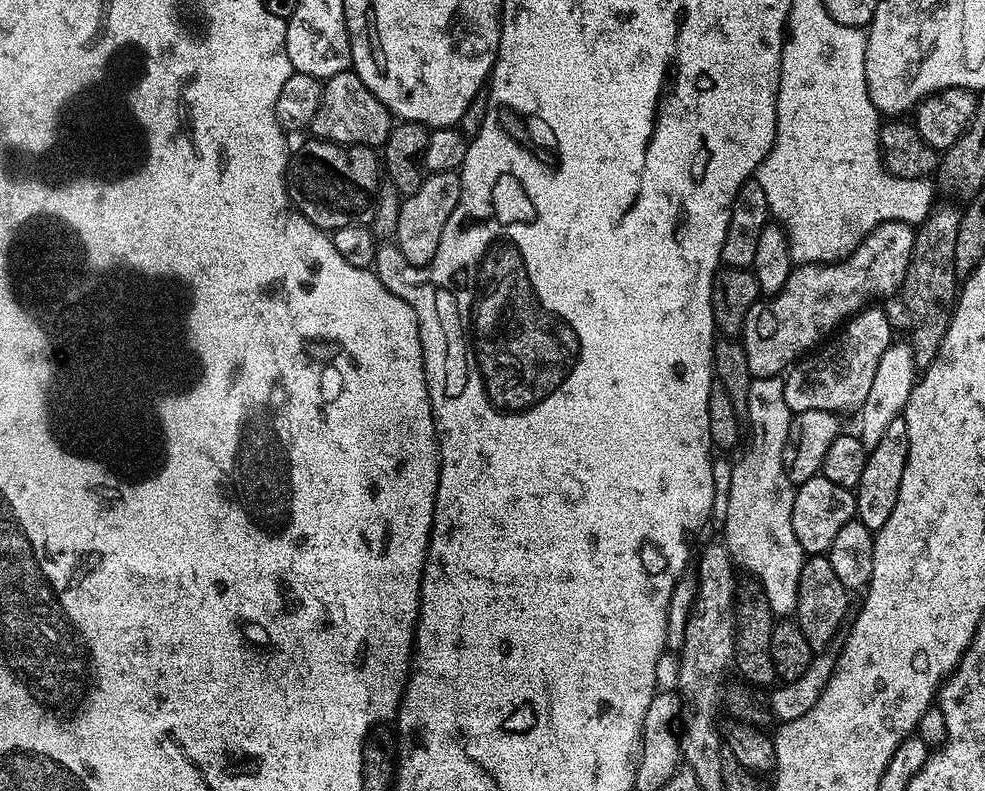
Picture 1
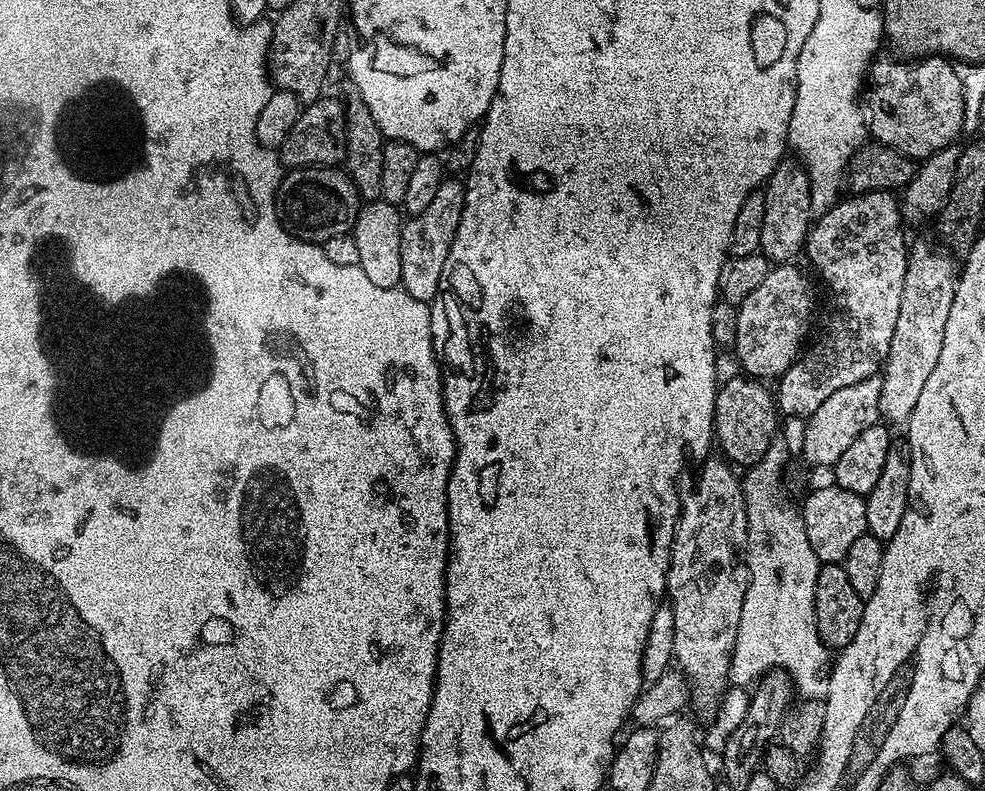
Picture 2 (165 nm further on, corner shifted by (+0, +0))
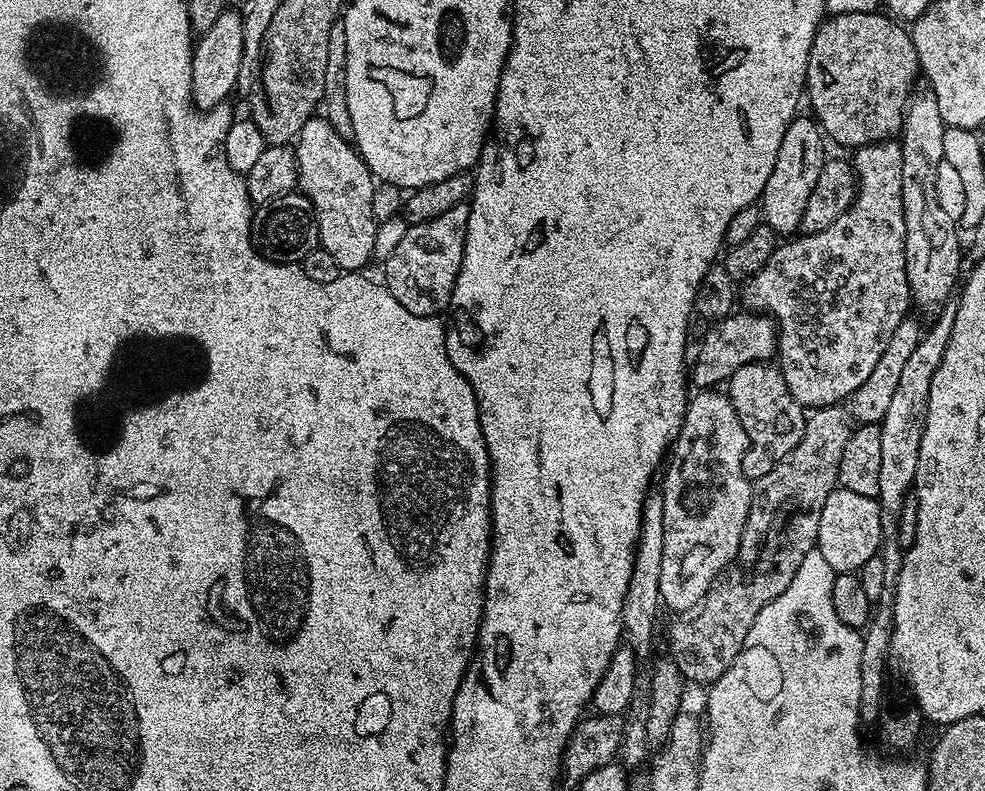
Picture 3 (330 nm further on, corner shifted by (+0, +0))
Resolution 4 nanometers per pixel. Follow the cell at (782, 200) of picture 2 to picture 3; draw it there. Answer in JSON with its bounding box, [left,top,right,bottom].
[758,115,826,234]

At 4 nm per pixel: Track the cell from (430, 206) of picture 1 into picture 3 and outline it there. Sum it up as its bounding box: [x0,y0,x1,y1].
[383,203,470,317]

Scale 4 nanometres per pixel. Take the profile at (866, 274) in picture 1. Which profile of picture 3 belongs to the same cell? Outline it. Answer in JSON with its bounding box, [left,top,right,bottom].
[690,310,778,390]

